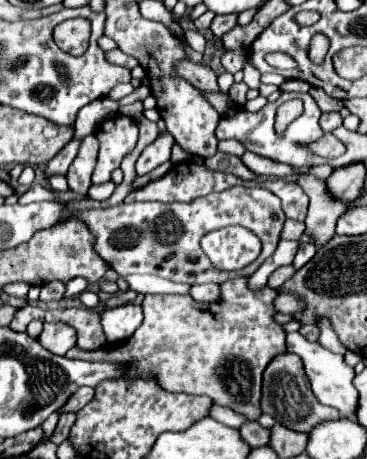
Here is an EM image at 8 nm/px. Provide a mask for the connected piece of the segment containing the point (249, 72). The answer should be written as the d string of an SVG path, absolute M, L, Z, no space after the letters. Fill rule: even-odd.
M249 59L245 61L243 71L245 71L245 79L243 79L243 81L249 85L249 89L257 89L257 87L261 85L261 73L249 63Z

